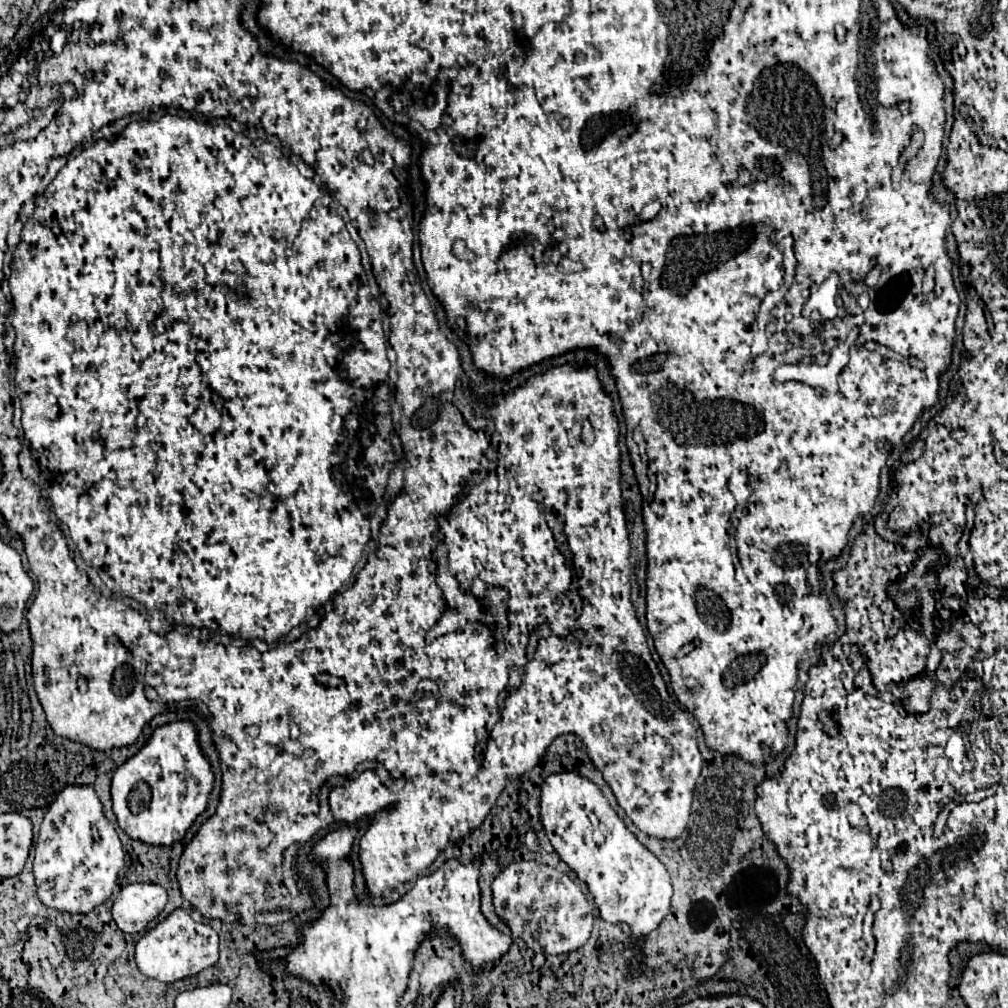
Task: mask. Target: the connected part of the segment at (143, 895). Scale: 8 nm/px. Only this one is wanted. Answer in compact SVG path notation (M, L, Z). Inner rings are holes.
M126 885L112 905L112 919L124 933L142 933L166 905L166 891L160 885Z

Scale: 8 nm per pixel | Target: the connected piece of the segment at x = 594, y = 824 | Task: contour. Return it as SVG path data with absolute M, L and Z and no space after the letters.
M560 771L548 775L540 791L540 821L558 857L578 875L580 881L588 885L604 921L626 923L632 929L634 943L640 943L644 935L648 935L662 923L662 919L670 909L672 897L670 875L664 863L646 845L642 845L636 839L636 835L628 831L624 821L618 817L618 813L612 809L612 805L608 803L608 799L594 781L582 777L578 771Z

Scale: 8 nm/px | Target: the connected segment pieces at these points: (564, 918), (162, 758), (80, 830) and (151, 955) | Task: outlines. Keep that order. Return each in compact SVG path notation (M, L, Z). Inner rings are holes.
M514 861L492 881L492 901L496 915L532 951L550 955L570 953L582 947L592 931L592 907L584 893L566 873L536 861Z
M174 721L154 729L152 737L132 759L112 775L112 811L120 829L148 845L172 845L180 841L194 819L206 809L214 775L196 739L190 721Z
M52 803L44 821L40 825L34 857L34 881L38 889L38 899L52 909L86 915L98 905L106 903L116 887L118 875L124 867L122 843L116 835L114 825L110 825L102 813L100 803Z
M176 909L170 917L150 929L136 943L136 965L138 969L156 981L174 983L178 979L196 975L218 961L218 933L200 921L194 921L184 909Z

